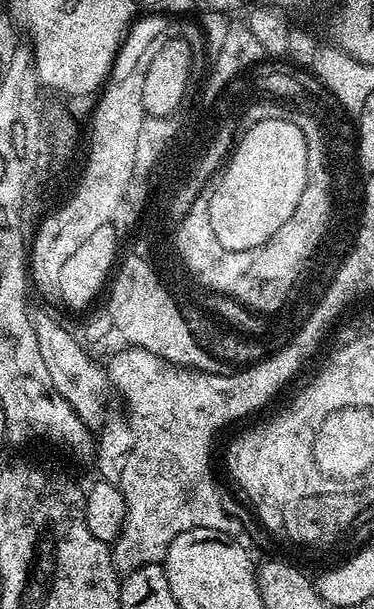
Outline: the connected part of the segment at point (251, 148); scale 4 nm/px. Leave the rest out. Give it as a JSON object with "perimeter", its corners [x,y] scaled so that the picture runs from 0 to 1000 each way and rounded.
{"perimeter":[[[714,194],[652,217],[655,212],[588,284],[591,297],[567,304],[564,369],[591,411],[604,414],[703,404],[778,358],[789,338],[799,338],[810,305],[821,305],[821,233],[799,207]]]}

